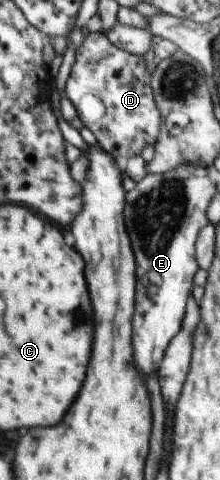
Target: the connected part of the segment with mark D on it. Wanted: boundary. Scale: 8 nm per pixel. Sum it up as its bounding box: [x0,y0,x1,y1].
[65,32,164,169]

